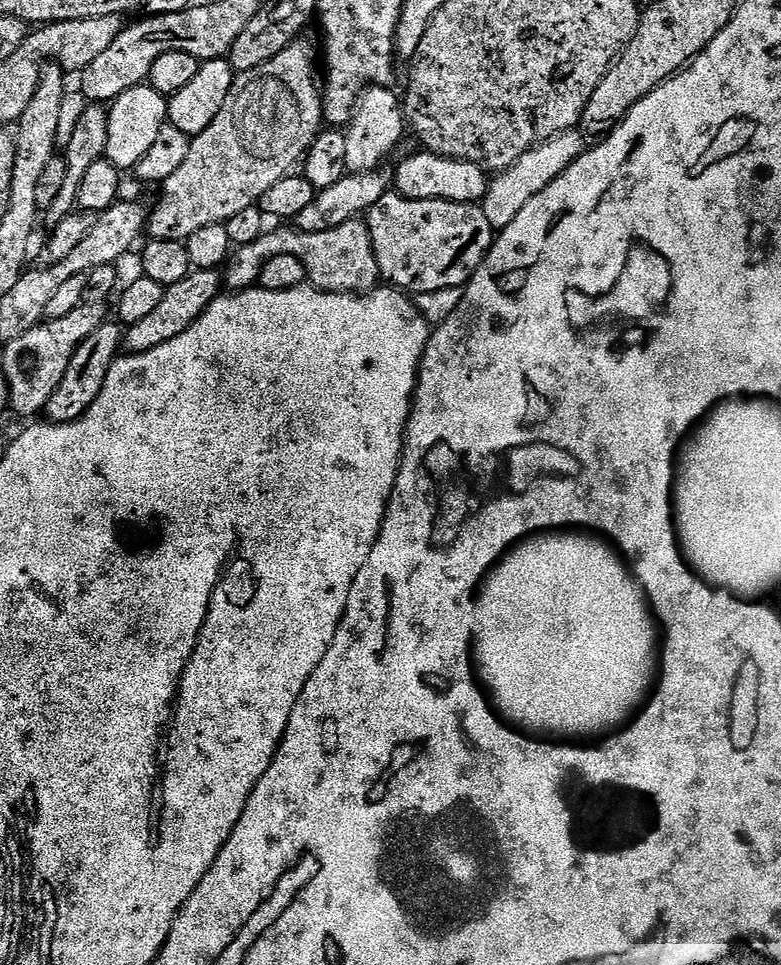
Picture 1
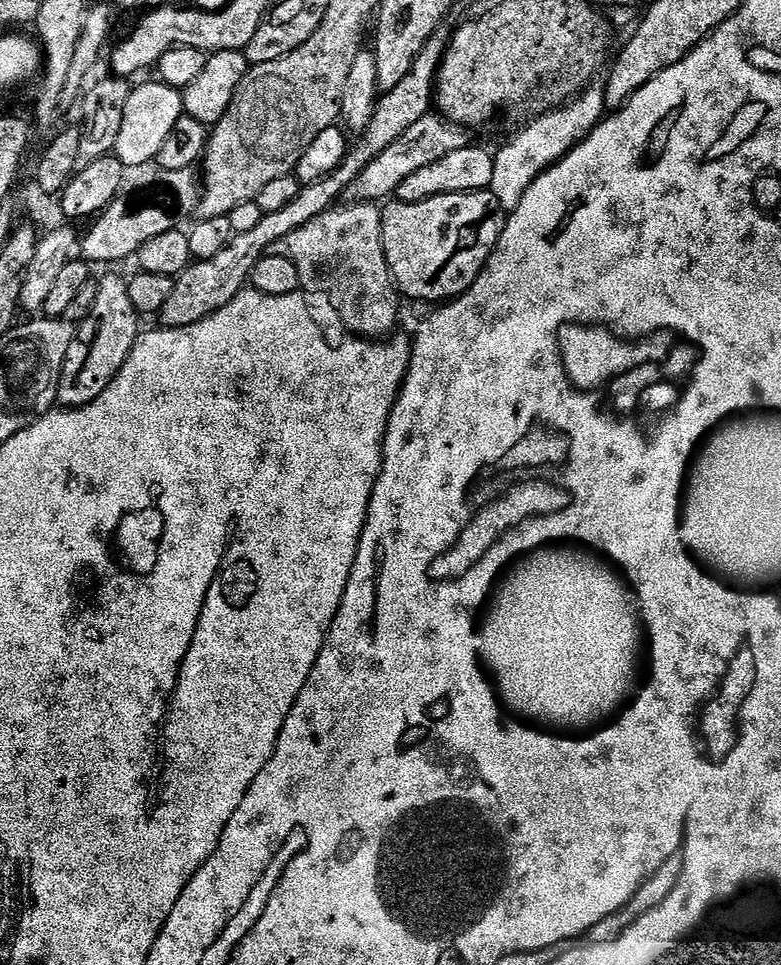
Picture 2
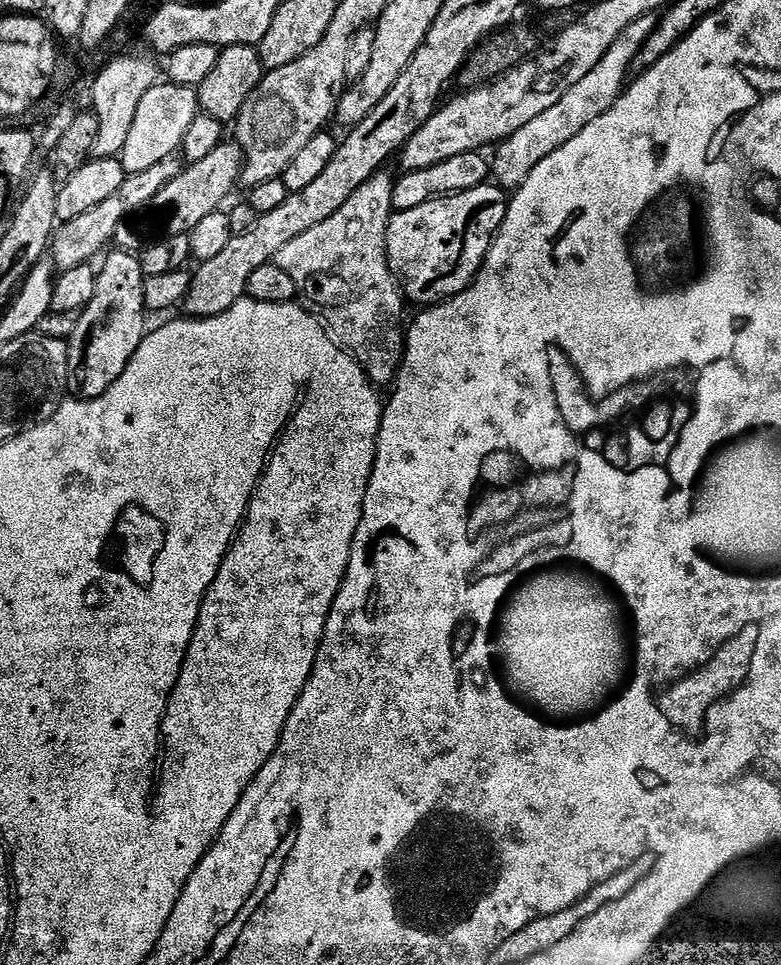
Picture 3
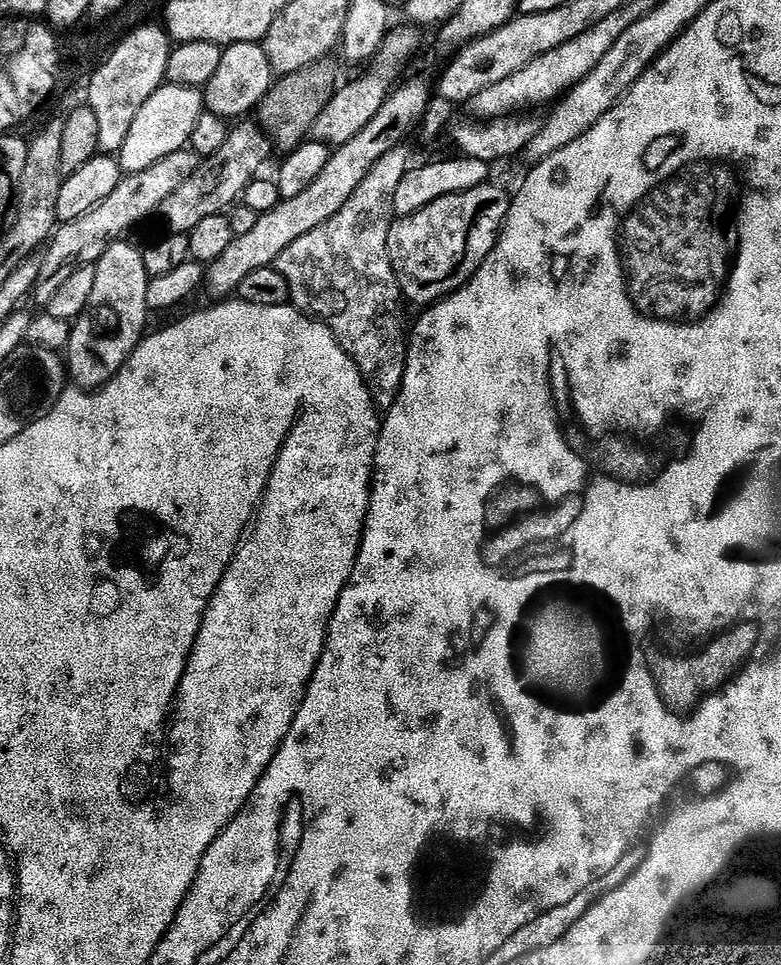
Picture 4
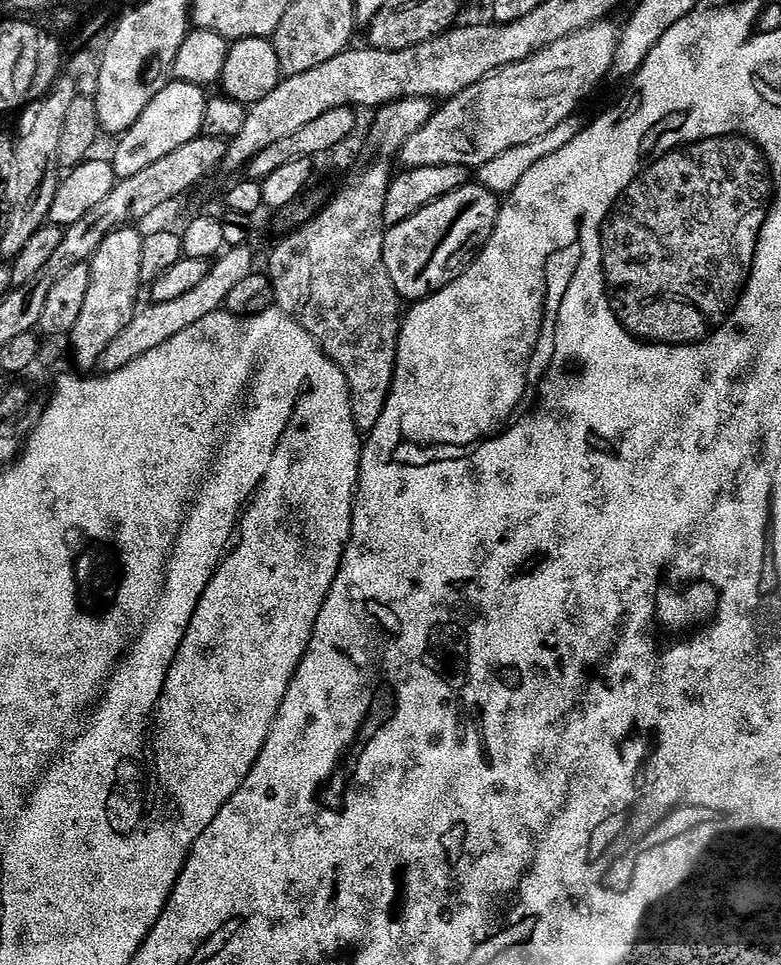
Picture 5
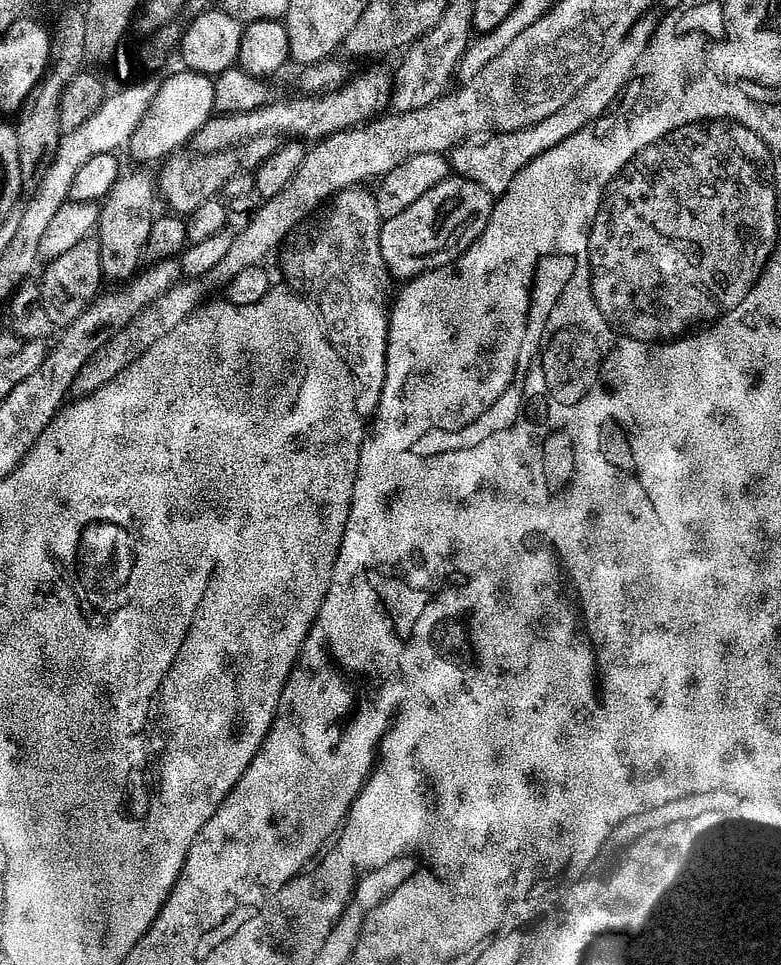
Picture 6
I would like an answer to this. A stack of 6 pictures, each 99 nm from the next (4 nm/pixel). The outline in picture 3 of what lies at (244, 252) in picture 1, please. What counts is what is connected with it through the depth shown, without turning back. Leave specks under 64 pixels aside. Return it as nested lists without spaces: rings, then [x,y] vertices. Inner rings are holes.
[[[388,170],[374,173],[350,194],[338,214],[318,222],[314,230],[298,234],[274,261],[294,278],[297,293],[305,296],[309,305],[317,304],[325,321],[332,320],[331,335],[360,361],[368,379],[377,386],[395,381],[404,362],[406,343],[406,300],[392,276],[386,254],[386,230],[394,211],[393,183],[394,176]]]

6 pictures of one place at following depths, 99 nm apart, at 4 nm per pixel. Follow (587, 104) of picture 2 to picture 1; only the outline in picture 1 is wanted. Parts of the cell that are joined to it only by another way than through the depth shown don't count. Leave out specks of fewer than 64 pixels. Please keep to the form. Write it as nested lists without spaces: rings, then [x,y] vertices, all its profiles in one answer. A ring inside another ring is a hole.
[[[583,131],[560,132],[548,140],[543,140],[536,147],[529,148],[526,154],[522,154],[522,158],[518,158],[518,162],[514,162],[514,166],[493,175],[482,201],[482,207],[490,218],[493,229],[510,226],[510,222],[518,218],[519,212],[525,208],[526,202],[530,202],[530,198],[534,198],[534,194],[542,194],[542,190],[546,190],[546,186],[550,186],[554,178],[561,176],[584,153],[584,140],[586,141],[586,136]]]

